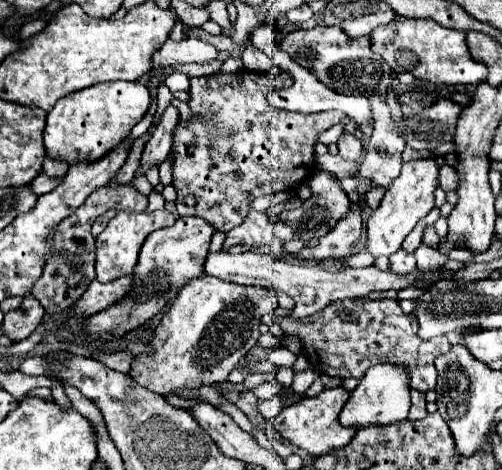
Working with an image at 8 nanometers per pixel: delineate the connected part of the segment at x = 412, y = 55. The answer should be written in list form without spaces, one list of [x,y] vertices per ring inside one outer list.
[[[396,16],[392,24],[376,28],[372,34],[372,52],[380,54],[394,72],[410,72],[418,80],[434,82],[434,84],[480,84],[486,80],[486,66],[484,62],[476,62],[466,46],[466,34],[458,30],[450,30],[440,26],[430,18],[406,18]]]

